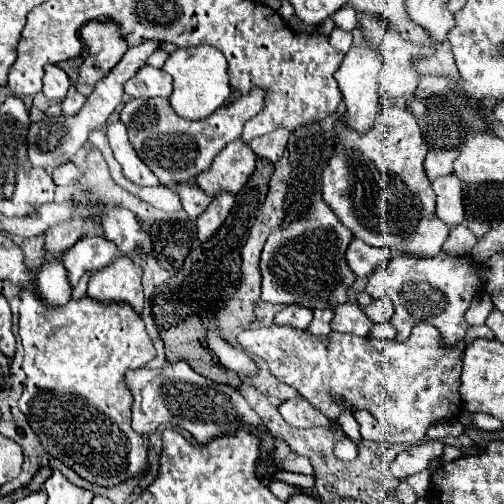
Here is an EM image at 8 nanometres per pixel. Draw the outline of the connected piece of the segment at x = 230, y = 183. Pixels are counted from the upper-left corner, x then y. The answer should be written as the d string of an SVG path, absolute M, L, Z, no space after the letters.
M232 140L214 158L210 170L196 176L194 182L208 196L218 196L218 192L236 194L244 188L250 174L254 172L254 162L256 156L252 148L242 140Z

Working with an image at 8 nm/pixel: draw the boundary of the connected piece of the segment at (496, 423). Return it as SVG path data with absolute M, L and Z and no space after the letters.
M470 414L472 416L472 426L476 426L476 428L482 428L482 430L498 430L498 428L502 428L502 422L500 420L494 420L492 416L486 416L486 414Z

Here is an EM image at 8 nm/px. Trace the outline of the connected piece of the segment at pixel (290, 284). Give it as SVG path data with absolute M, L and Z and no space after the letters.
M316 186L306 214L274 228L262 248L260 300L272 304L298 304L310 310L328 306L334 310L348 302L348 288L356 282L354 272L350 272L346 264L346 248L352 238L352 232L338 220L332 208L324 202L320 186Z

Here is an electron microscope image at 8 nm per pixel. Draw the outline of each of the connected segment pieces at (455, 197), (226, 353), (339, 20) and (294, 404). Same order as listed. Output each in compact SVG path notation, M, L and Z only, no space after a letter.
M456 174L436 178L432 182L436 192L436 216L446 226L458 226L464 222L464 204L462 204L462 182Z
M210 328L206 332L206 342L208 342L210 350L218 356L220 364L228 370L234 370L242 380L250 380L258 372L256 362L244 350L232 346L228 340L224 340L218 328Z
M344 4L338 12L334 12L332 20L334 20L334 24L336 24L338 28L342 28L342 30L346 30L346 32L352 32L352 30L356 28L356 24L358 24L356 12L354 12L354 8L350 8L350 4Z
M306 398L286 400L278 406L278 412L294 428L328 427L331 423L330 418L324 416L322 412L318 412L318 408L314 408Z

